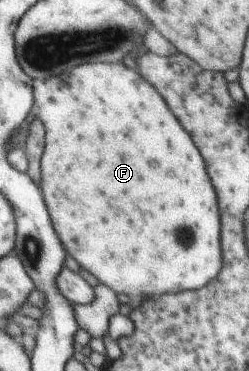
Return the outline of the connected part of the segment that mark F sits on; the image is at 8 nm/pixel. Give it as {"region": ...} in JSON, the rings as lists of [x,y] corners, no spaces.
{"region":[[[93,62],[78,65],[61,75],[50,77],[44,81],[33,80],[34,117],[43,122],[45,128],[45,147],[41,157],[41,183],[40,189],[47,205],[47,211],[53,223],[55,233],[59,235],[61,243],[75,261],[87,269],[95,279],[100,281],[117,295],[128,295],[133,301],[153,298],[165,294],[177,294],[205,287],[215,279],[223,267],[223,254],[221,251],[221,216],[217,201],[217,193],[211,185],[207,173],[205,160],[191,136],[183,129],[182,124],[175,117],[170,107],[165,103],[163,96],[147,83],[137,70],[125,66],[123,62],[107,63]]]}

